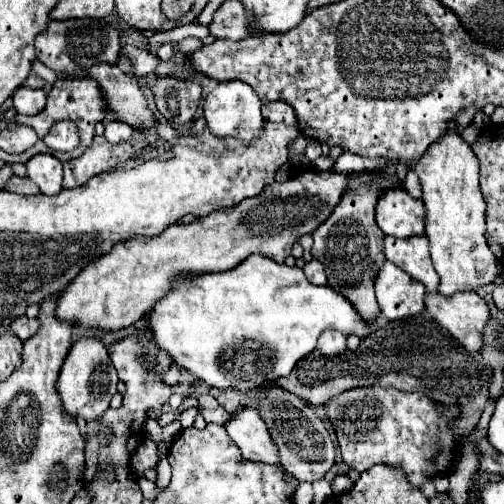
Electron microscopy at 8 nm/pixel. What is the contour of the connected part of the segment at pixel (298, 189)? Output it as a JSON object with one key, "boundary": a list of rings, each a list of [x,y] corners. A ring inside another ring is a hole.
{"boundary":[[[312,168],[296,170],[288,182],[284,184],[274,182],[262,194],[254,198],[244,198],[240,204],[232,208],[216,210],[204,218],[196,218],[192,224],[172,224],[158,236],[136,236],[130,238],[128,242],[118,242],[108,254],[90,262],[90,266],[86,266],[86,270],[82,270],[78,278],[74,278],[74,282],[58,298],[56,314],[62,320],[86,328],[94,326],[102,330],[120,330],[138,322],[154,306],[154,302],[164,298],[182,278],[226,272],[230,268],[236,268],[250,254],[260,254],[276,262],[284,262],[286,256],[290,256],[292,244],[302,234],[312,234],[332,214],[344,190],[346,190],[344,174],[334,174],[330,170],[318,174]]]}

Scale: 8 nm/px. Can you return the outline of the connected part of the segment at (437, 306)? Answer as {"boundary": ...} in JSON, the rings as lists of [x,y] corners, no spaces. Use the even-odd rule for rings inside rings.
{"boundary":[[[438,292],[426,294],[426,312],[444,326],[466,350],[478,352],[482,346],[482,326],[490,318],[490,308],[476,292],[456,292],[444,296]]]}

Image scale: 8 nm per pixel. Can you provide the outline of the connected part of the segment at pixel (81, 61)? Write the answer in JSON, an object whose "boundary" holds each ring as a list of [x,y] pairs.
{"boundary":[[[50,20],[46,32],[36,36],[36,58],[44,62],[48,68],[52,68],[58,76],[82,72],[84,68],[90,68],[98,62],[110,62],[114,64],[120,50],[120,38],[112,24],[104,20]]]}

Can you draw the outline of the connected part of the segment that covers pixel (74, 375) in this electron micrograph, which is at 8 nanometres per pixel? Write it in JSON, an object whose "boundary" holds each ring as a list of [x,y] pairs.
{"boundary":[[[94,336],[80,338],[70,348],[64,360],[64,366],[60,370],[60,378],[58,378],[58,390],[64,402],[64,410],[72,416],[82,416],[84,420],[98,418],[108,408],[108,402],[112,394],[116,392],[116,382],[118,382],[116,368],[108,358],[104,342]]]}

